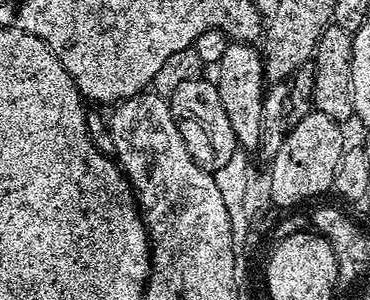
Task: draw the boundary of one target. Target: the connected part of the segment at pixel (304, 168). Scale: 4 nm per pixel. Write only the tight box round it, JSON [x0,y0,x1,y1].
[270,110,348,209]

